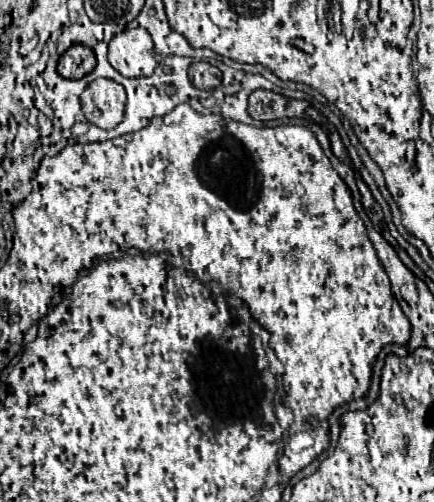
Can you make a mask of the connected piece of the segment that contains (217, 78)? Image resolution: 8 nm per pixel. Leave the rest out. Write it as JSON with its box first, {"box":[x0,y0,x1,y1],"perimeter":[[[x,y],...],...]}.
{"box":[189,62,221,90],"perimeter":[[[193,62],[189,78],[199,90],[215,90],[221,86],[221,70],[209,62]]]}

